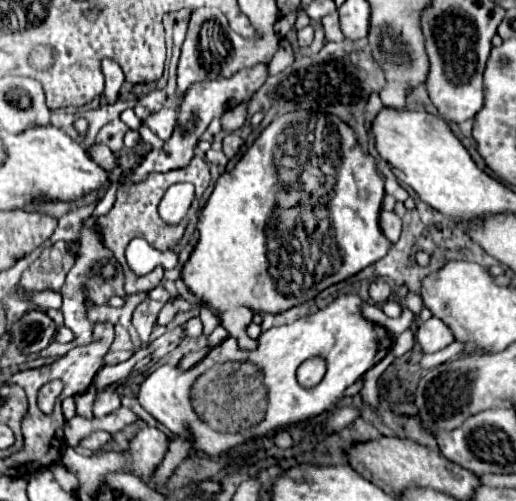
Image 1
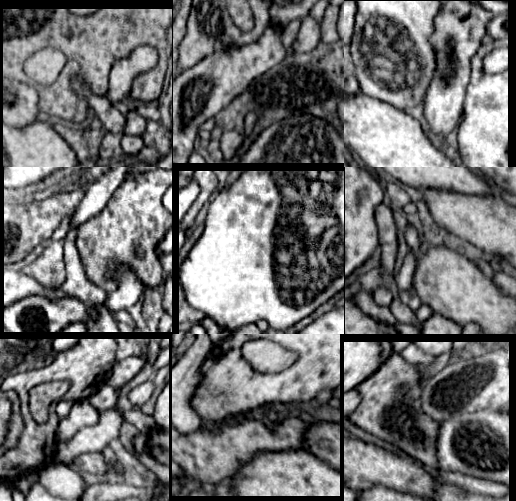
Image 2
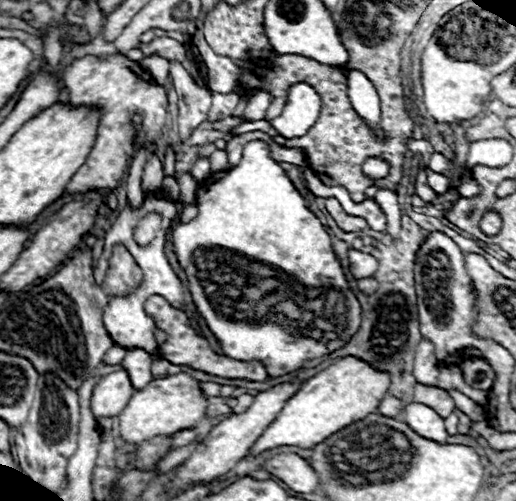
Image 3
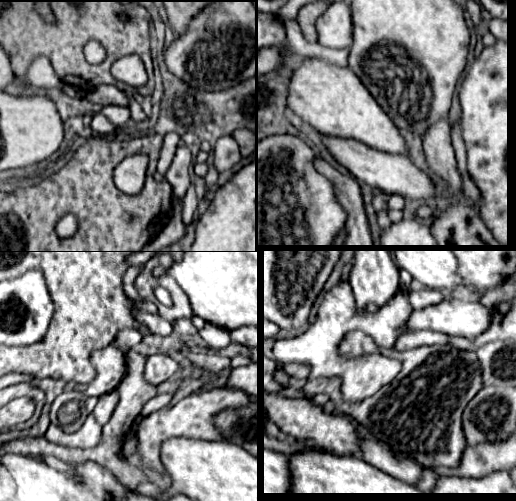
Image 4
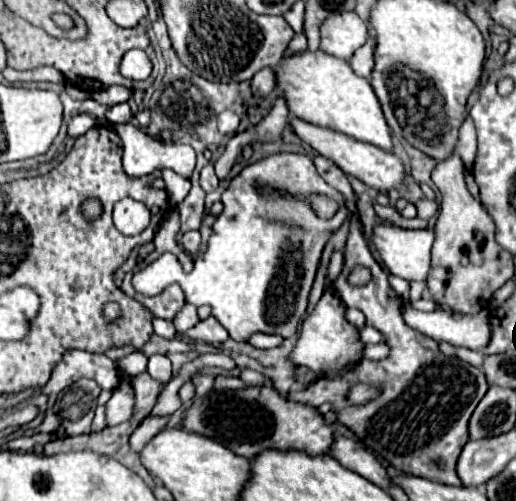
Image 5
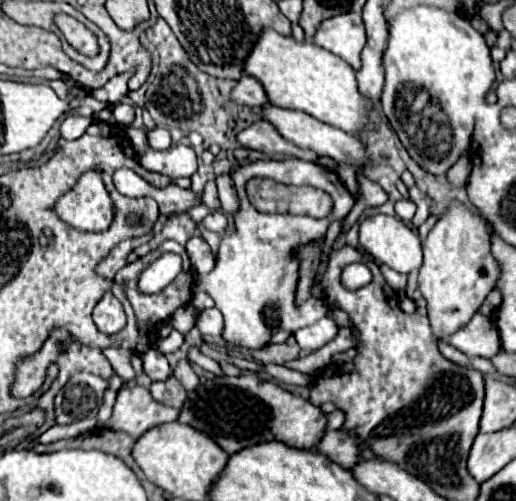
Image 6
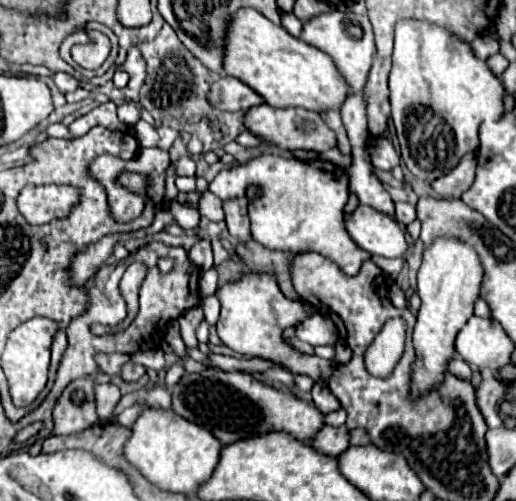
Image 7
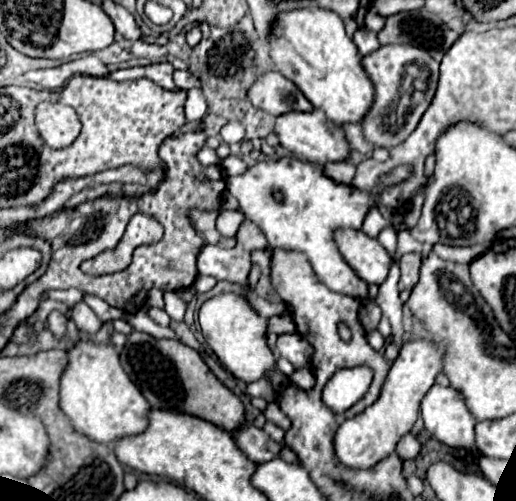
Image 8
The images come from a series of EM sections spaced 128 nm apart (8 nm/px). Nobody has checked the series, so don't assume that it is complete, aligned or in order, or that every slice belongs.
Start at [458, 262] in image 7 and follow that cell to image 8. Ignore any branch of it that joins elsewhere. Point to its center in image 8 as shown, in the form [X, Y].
[373, 436]

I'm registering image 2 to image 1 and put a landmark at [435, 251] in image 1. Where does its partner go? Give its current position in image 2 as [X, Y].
[436, 250]

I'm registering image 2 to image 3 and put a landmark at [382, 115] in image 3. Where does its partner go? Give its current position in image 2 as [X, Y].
[87, 189]

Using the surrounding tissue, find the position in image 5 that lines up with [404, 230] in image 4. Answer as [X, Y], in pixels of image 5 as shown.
[413, 236]

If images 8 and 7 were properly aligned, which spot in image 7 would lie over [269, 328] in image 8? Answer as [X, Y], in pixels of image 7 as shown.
[294, 320]

